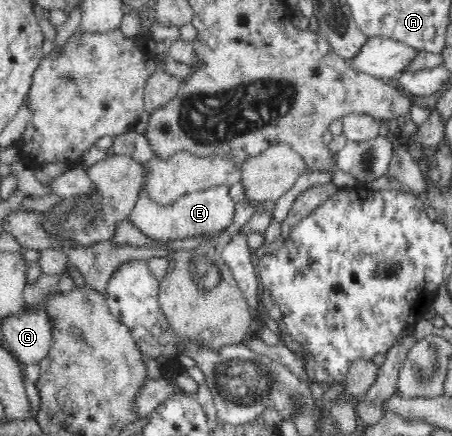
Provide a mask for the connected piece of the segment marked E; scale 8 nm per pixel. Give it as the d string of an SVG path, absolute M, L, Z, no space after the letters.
M216 184L216 186L210 186L204 190L186 194L170 206L162 206L158 202L148 199L144 195L144 191L141 191L128 220L152 240L164 240L164 242L202 234L216 234L230 226L232 218L234 218L235 202L230 196L230 189L229 184Z

